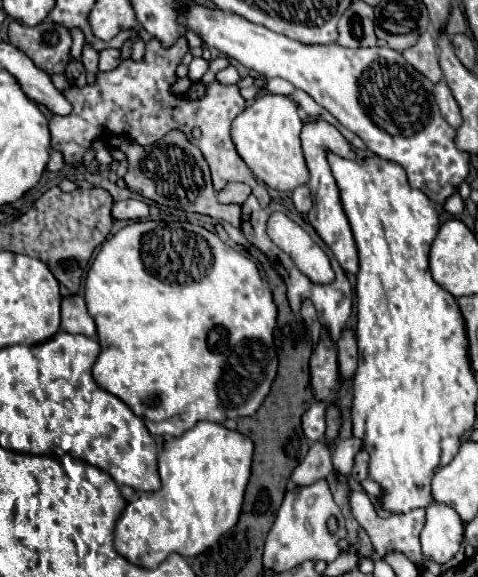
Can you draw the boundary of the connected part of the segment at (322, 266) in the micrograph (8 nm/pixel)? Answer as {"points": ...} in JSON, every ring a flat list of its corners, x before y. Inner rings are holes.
{"points":[[273,226,267,228,269,238,287,252,295,266,313,278,313,282,333,282,333,270,327,254,311,240,301,226]]}

